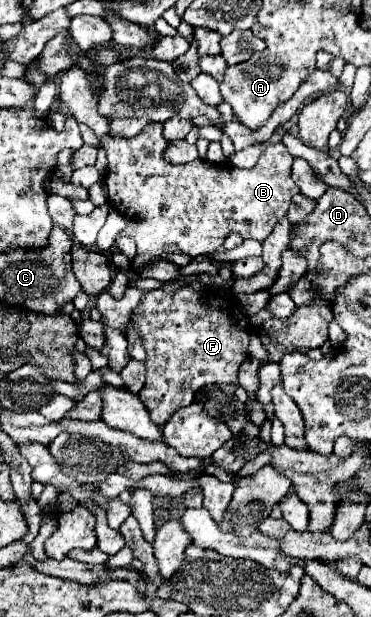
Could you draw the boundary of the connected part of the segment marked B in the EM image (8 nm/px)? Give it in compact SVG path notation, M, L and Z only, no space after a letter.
M76 66L66 70L60 76L58 100L72 110L78 123L94 128L96 136L102 138L108 156L108 174L104 176L108 200L118 212L130 218L124 234L132 236L138 246L138 254L132 260L136 272L166 258L164 250L168 246L176 246L196 258L218 250L232 232L262 242L276 222L286 216L290 198L300 190L290 178L292 156L284 144L268 146L252 170L240 170L236 166L226 168L224 164L216 166L206 160L194 160L186 166L166 166L166 162L162 162L162 146L154 144L154 138L164 138L162 122L150 122L142 134L130 140L106 138L108 128L106 120L96 110L96 98L90 90L92 80L90 74Z

